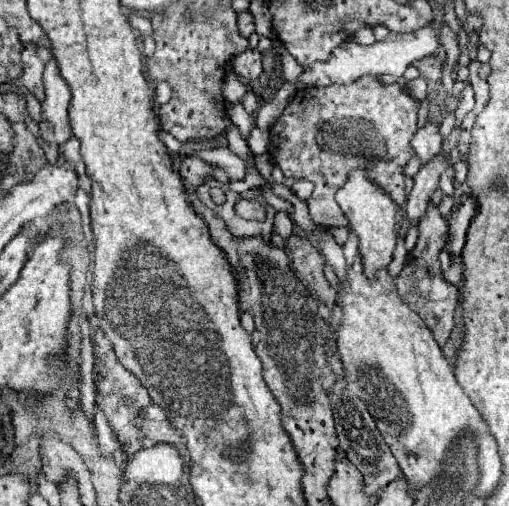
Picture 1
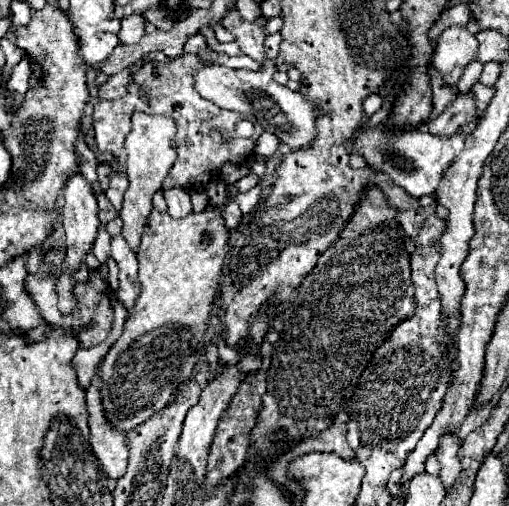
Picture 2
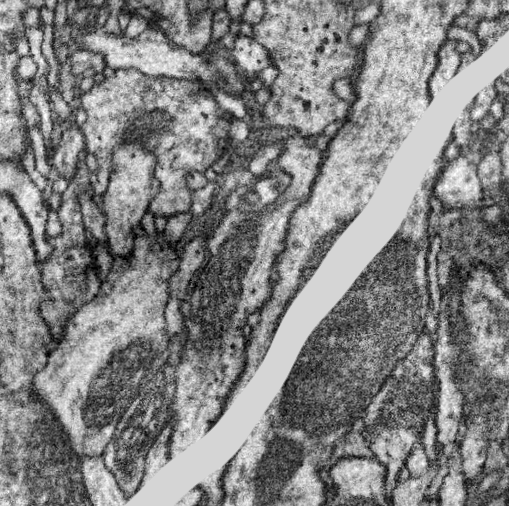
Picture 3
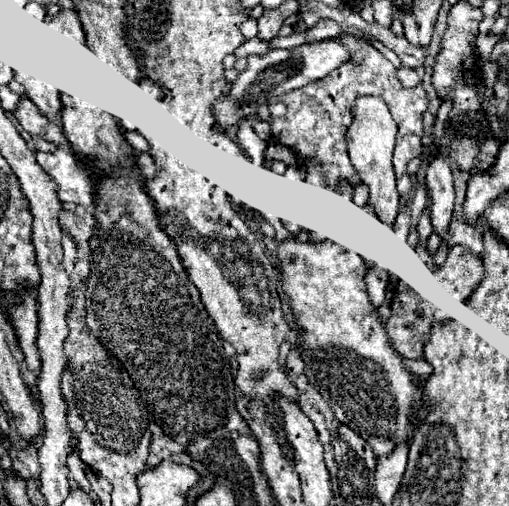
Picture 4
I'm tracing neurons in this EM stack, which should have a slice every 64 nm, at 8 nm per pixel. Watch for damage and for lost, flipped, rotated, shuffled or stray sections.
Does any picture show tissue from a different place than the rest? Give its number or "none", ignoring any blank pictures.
none

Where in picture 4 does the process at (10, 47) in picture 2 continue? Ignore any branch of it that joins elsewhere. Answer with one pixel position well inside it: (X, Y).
(506, 48)

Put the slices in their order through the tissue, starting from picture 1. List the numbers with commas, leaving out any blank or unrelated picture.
1, 3, 4, 2

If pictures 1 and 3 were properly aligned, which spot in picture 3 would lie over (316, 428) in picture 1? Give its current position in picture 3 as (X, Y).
(180, 418)

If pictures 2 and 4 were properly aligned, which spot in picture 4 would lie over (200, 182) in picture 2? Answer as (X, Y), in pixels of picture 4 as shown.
(320, 164)

